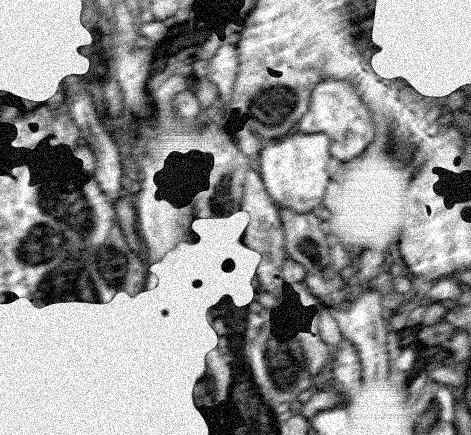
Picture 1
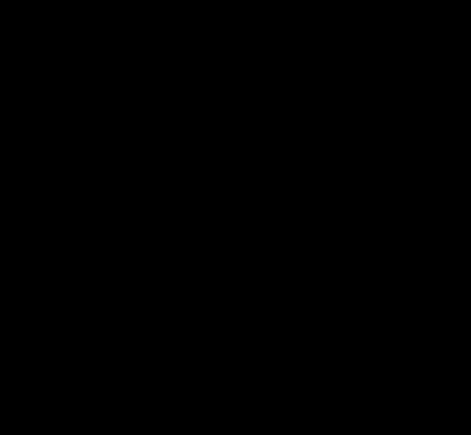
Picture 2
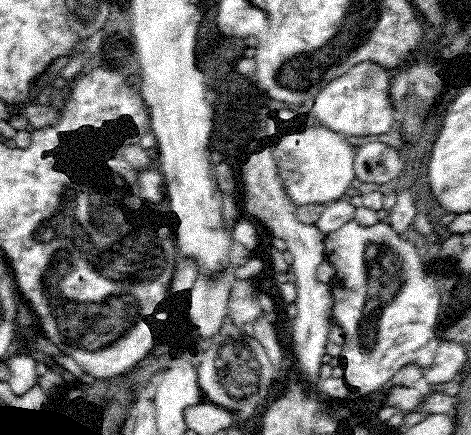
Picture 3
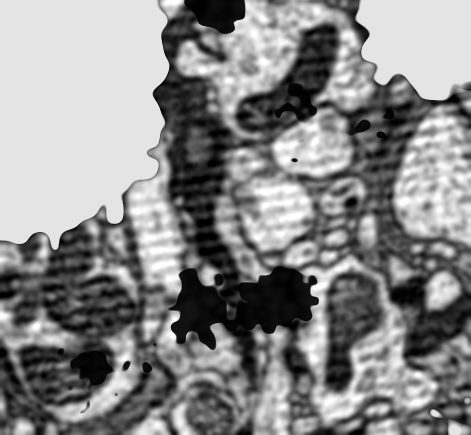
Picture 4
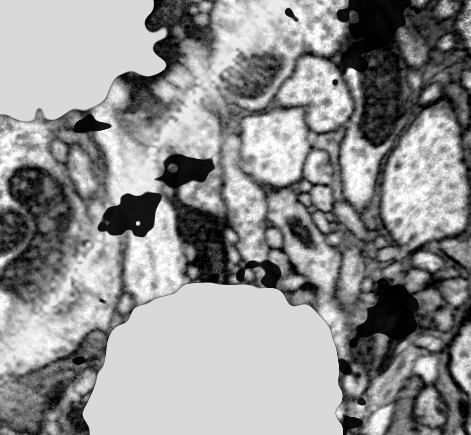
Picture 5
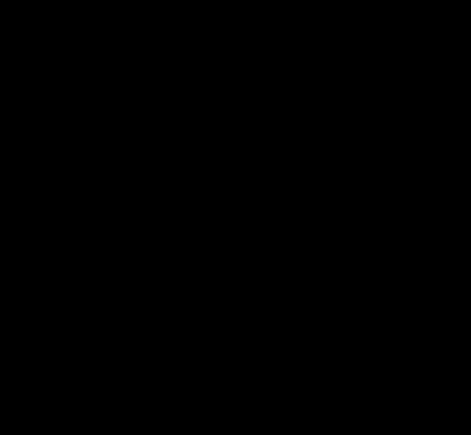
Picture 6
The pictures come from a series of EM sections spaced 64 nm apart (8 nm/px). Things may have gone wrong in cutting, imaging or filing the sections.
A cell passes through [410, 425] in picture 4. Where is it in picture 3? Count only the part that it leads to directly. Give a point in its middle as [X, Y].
[437, 402]

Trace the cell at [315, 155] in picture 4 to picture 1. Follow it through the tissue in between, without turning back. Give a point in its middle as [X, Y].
[334, 110]

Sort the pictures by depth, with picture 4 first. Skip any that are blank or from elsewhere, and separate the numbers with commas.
4, 3, 5, 1

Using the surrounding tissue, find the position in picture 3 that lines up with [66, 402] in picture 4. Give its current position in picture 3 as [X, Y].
[96, 352]

